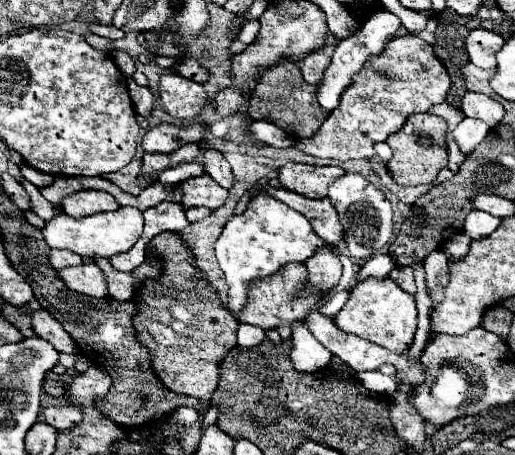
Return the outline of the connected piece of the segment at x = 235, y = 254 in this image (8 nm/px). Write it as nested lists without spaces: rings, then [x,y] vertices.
[[[266,192],[254,196],[242,214],[228,218],[220,238],[216,240],[216,258],[228,282],[228,308],[232,314],[236,318],[240,316],[254,280],[278,272],[288,262],[306,262],[322,244],[326,242],[314,234],[310,222],[302,214]]]

